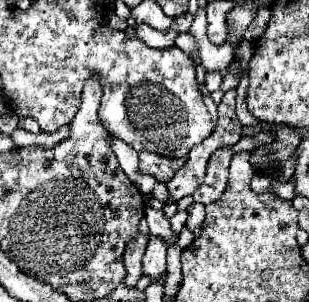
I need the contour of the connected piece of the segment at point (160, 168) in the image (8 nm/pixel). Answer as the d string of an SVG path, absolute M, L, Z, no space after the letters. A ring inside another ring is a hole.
M140 152L140 172L154 176L158 182L168 182L182 166L186 164L186 158L182 160L168 160L158 154Z

